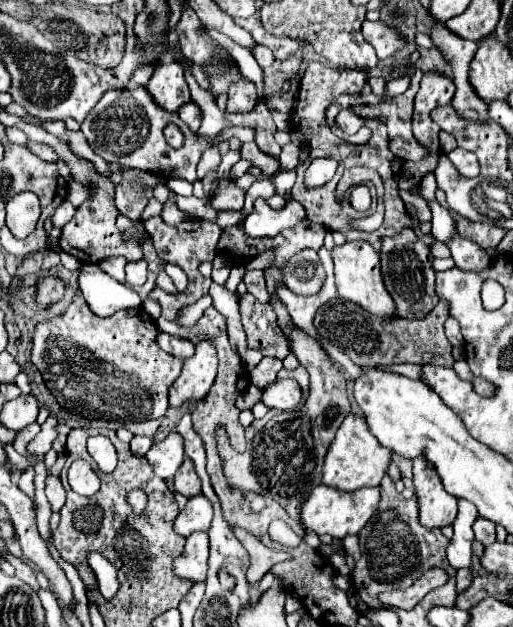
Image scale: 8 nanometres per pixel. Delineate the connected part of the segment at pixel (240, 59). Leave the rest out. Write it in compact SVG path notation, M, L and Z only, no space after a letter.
M205 26L205 28L207 28L207 32L209 32L209 36L213 36L215 40L219 40L221 46L227 48L227 50L231 52L231 56L235 56L235 60L237 60L237 64L239 64L243 76L245 76L249 82L255 84L255 88L257 88L257 100L261 102L261 100L263 100L263 70L261 70L261 66L257 64L257 60L253 58L253 54L251 54L249 50L243 50L243 46L239 46L237 42L231 42L231 38L227 38L225 34L221 34L219 30L209 28L209 26Z

